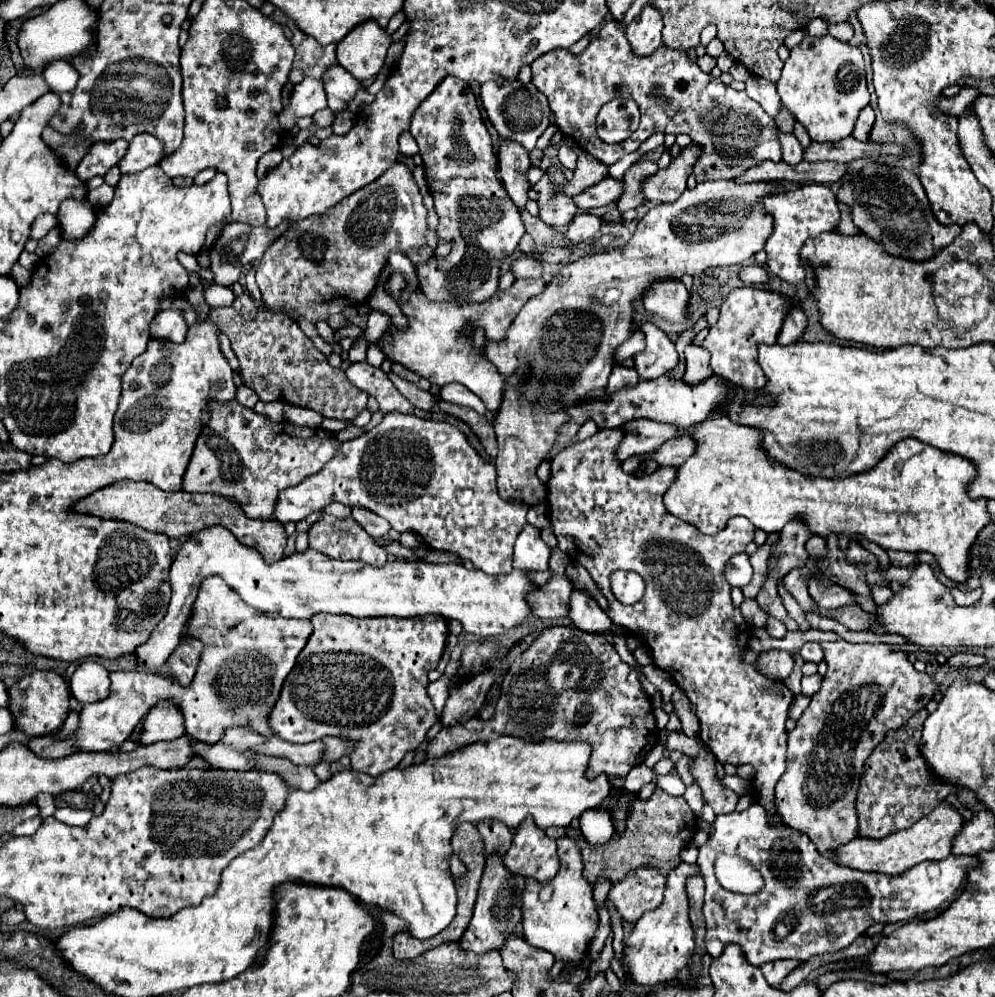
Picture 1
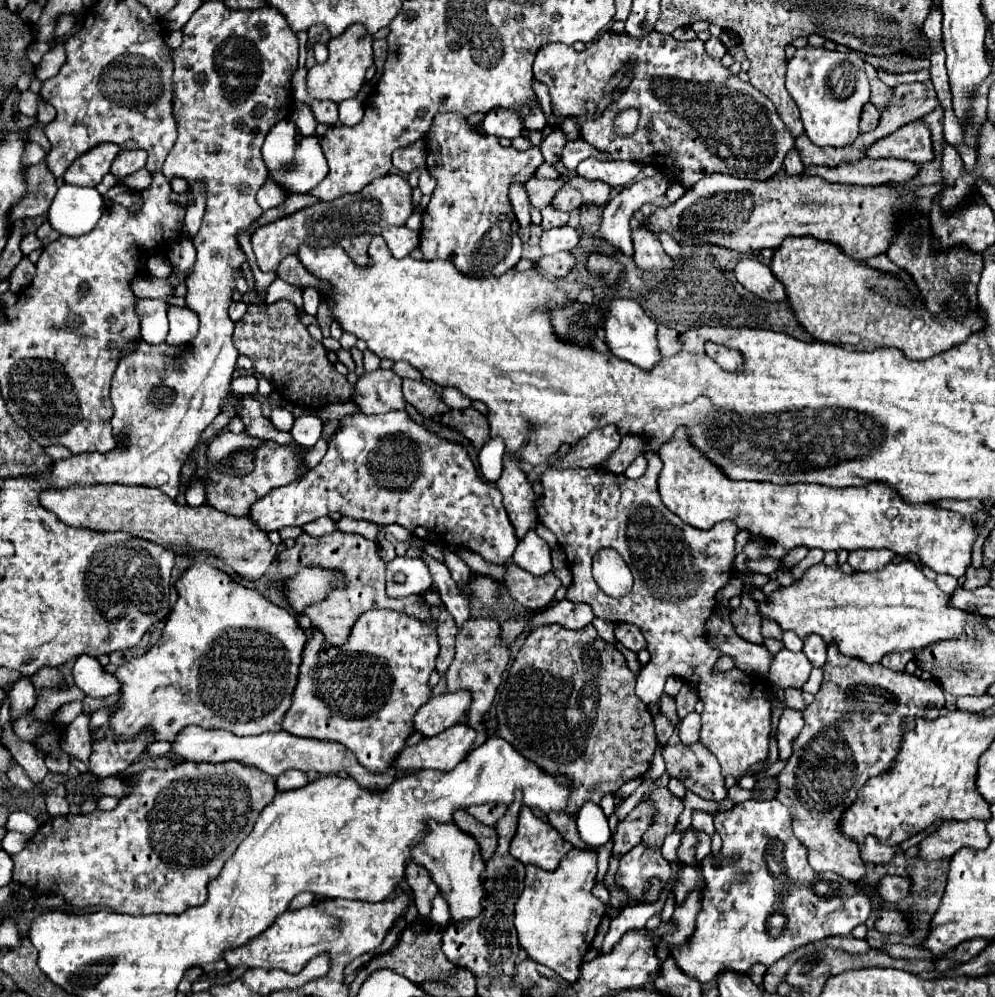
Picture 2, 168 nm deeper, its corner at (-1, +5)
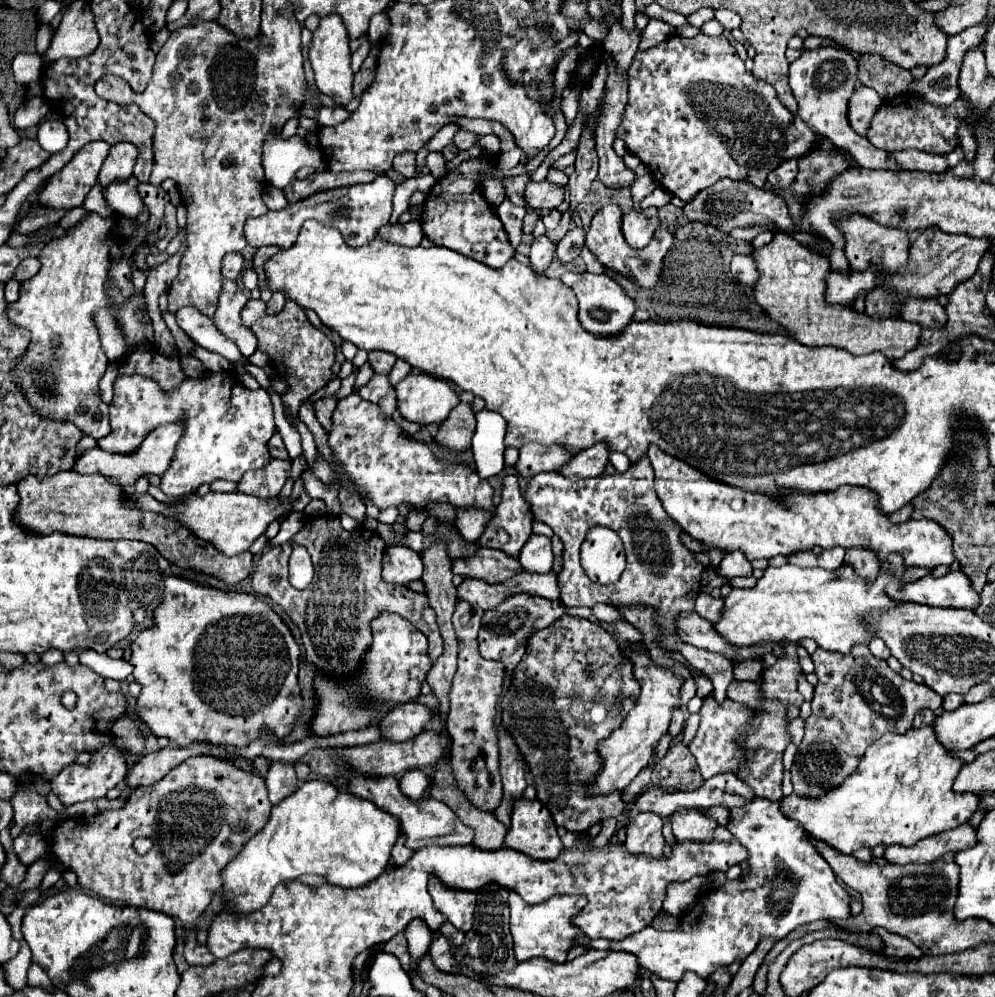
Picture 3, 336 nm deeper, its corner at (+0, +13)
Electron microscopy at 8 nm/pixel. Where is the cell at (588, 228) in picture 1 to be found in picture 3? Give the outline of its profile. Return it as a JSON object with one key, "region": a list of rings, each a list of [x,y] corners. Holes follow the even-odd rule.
{"region":[[[545,235],[541,239],[537,239],[537,241],[533,241],[529,261],[531,261],[531,267],[535,269],[535,273],[543,275],[545,269],[549,267],[549,263],[551,263],[553,255],[555,255],[555,245]]]}

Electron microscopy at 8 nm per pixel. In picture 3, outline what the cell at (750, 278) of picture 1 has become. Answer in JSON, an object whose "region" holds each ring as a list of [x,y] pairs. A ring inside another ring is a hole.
{"region":[[[735,255],[731,261],[731,273],[739,283],[753,285],[757,279],[757,269],[751,255]]]}

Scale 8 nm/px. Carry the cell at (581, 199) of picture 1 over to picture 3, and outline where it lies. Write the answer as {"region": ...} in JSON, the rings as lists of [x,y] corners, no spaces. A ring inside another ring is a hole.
{"region":[[[531,181],[527,185],[527,193],[523,193],[523,199],[531,209],[557,209],[563,201],[563,189],[549,181]]]}

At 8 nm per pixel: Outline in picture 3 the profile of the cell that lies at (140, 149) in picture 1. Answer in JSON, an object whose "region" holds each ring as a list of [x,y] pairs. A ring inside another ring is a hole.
{"region":[[[131,143],[113,145],[99,171],[99,177],[97,177],[97,183],[101,185],[101,189],[105,189],[109,183],[129,179],[135,161],[137,161],[135,145],[131,145]]]}

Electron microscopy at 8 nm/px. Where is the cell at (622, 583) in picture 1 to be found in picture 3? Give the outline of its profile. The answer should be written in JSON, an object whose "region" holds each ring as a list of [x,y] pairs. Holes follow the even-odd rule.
{"region":[[[595,525],[587,531],[581,547],[581,565],[595,583],[615,583],[625,569],[625,553],[619,535],[607,527]]]}

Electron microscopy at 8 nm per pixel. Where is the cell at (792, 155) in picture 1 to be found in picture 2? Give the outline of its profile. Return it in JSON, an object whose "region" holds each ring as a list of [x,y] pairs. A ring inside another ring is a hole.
{"region":[[[792,149],[792,153],[788,153],[788,157],[784,159],[784,171],[788,175],[796,175],[796,173],[802,173],[804,165],[800,161],[800,153],[796,153],[796,149]]]}

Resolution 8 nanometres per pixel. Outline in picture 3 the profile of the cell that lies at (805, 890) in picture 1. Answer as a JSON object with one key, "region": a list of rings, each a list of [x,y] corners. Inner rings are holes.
{"region":[[[753,799],[743,807],[731,809],[731,817],[727,823],[727,829],[741,841],[741,845],[749,851],[749,863],[751,863],[751,873],[747,877],[739,877],[735,881],[727,881],[723,887],[711,891],[701,899],[697,909],[691,909],[691,913],[685,913],[681,917],[679,929],[675,931],[659,931],[655,927],[647,927],[633,937],[627,937],[623,941],[611,943],[609,951],[625,951],[637,957],[639,967],[655,973],[661,979],[669,981],[679,981],[685,971],[693,971],[699,977],[707,979],[717,967],[721,965],[731,965],[735,959],[743,961],[763,937],[775,937],[783,939],[787,937],[793,929],[807,925],[817,919],[847,919],[851,915],[849,911],[849,893],[843,889],[843,885],[835,879],[833,869],[829,863],[821,857],[821,853],[811,847],[807,841],[807,831],[797,823],[789,821],[781,809],[779,803],[765,801],[765,799]],[[781,875],[785,881],[791,881],[795,889],[791,891],[791,897],[787,901],[787,909],[781,913],[765,913],[765,905],[775,903],[775,883],[781,881]]]}

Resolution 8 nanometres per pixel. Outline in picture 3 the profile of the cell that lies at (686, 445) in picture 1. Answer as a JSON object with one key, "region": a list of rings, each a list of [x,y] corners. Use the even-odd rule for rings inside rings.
{"region":[[[597,443],[581,453],[577,453],[567,465],[563,465],[563,469],[557,469],[559,473],[563,473],[565,477],[597,477],[603,473],[605,465],[609,463],[609,451],[607,445]]]}

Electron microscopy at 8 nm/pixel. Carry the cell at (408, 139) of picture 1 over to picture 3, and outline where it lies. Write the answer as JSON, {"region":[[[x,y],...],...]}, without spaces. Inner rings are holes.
{"region":[[[403,153],[397,155],[393,161],[393,169],[403,173],[403,177],[415,177],[417,175],[417,163],[415,163],[415,153]]]}

